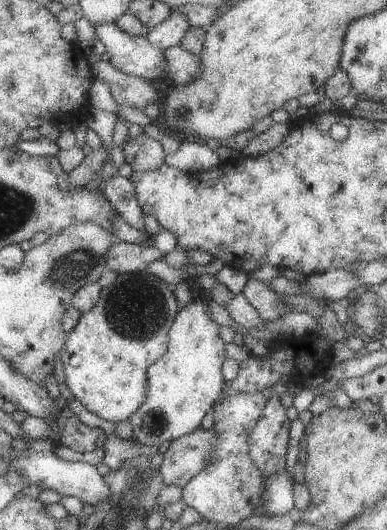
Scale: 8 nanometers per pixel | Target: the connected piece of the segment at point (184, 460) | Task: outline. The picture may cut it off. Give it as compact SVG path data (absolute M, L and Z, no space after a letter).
M196 428L164 447L159 472L165 484L184 487L207 464L207 456L214 448L215 430Z

